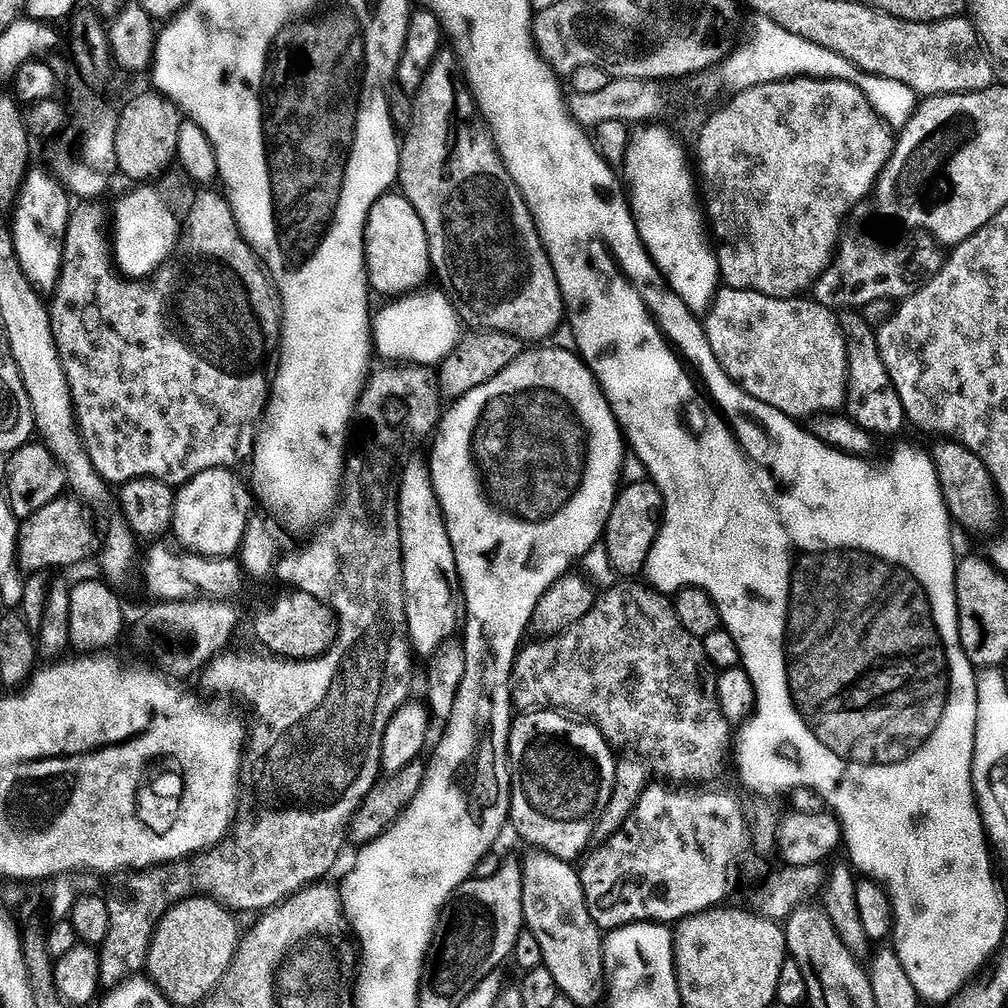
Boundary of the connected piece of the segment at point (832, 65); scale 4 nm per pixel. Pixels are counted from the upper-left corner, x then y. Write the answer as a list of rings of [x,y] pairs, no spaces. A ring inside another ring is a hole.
[[[792,34],[792,75],[794,78],[807,76],[809,72],[820,72],[817,80],[849,80],[850,83],[857,84],[866,94],[872,109],[893,130],[903,130],[918,107],[918,93],[910,86],[906,86],[902,82],[887,80],[881,76],[871,76],[858,66],[854,66],[846,58],[842,58],[834,50],[828,50],[825,46],[815,45],[806,38]]]

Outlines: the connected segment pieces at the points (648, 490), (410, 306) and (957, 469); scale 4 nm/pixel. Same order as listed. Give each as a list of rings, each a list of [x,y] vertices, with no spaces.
[[[646,479],[619,489],[616,504],[608,519],[606,545],[613,569],[621,577],[636,576],[645,571],[648,555],[654,546],[664,514],[664,496],[660,487]]]
[[[416,290],[393,299],[372,321],[374,352],[384,360],[405,360],[408,364],[439,365],[461,347],[456,339],[456,318],[452,315],[451,295]]]
[[[951,438],[939,441],[936,449],[931,449],[932,461],[936,463],[936,473],[940,489],[944,492],[944,502],[948,506],[951,517],[964,527],[978,532],[988,532],[994,524],[996,508],[998,509],[998,493],[992,481],[992,475],[986,470],[982,458],[978,458],[964,444],[957,444]]]

